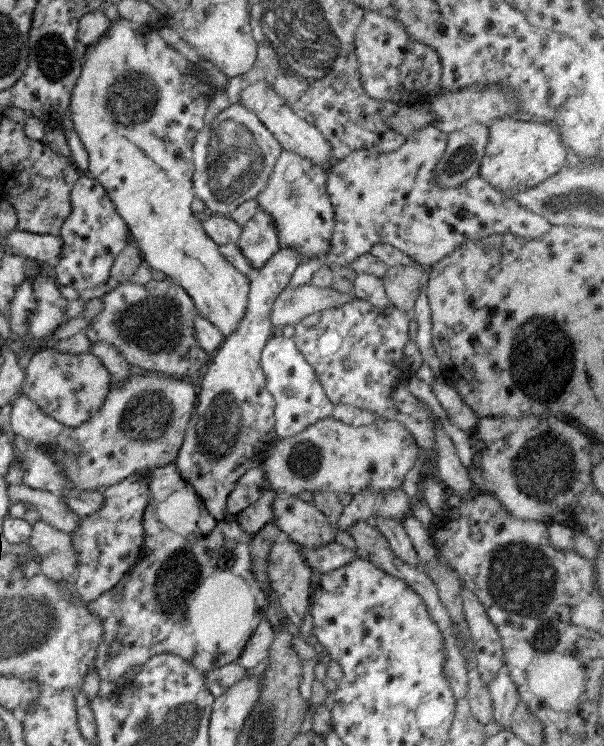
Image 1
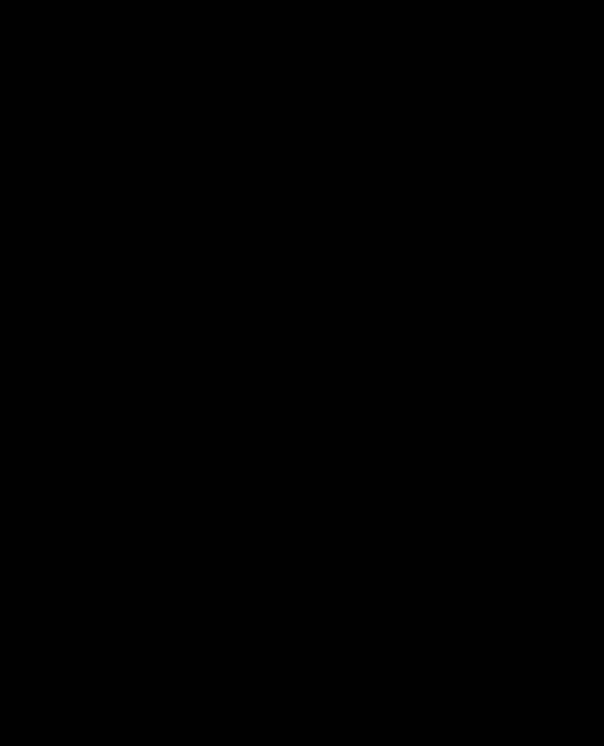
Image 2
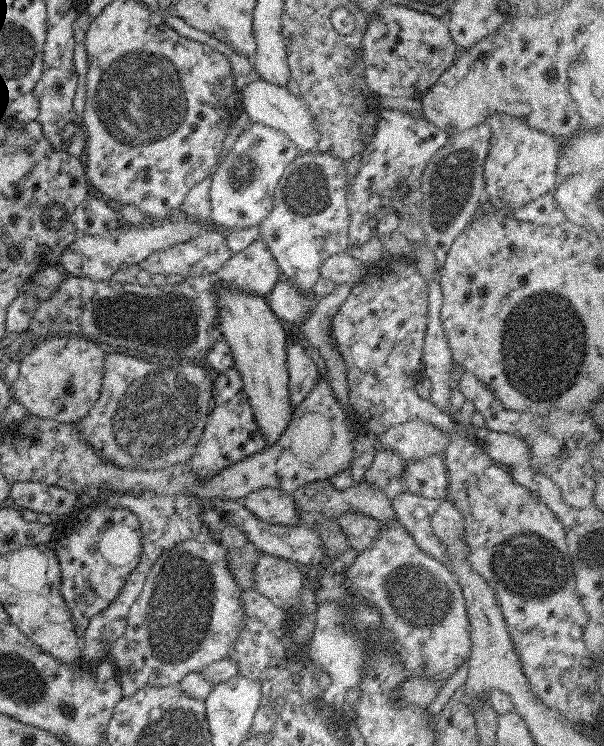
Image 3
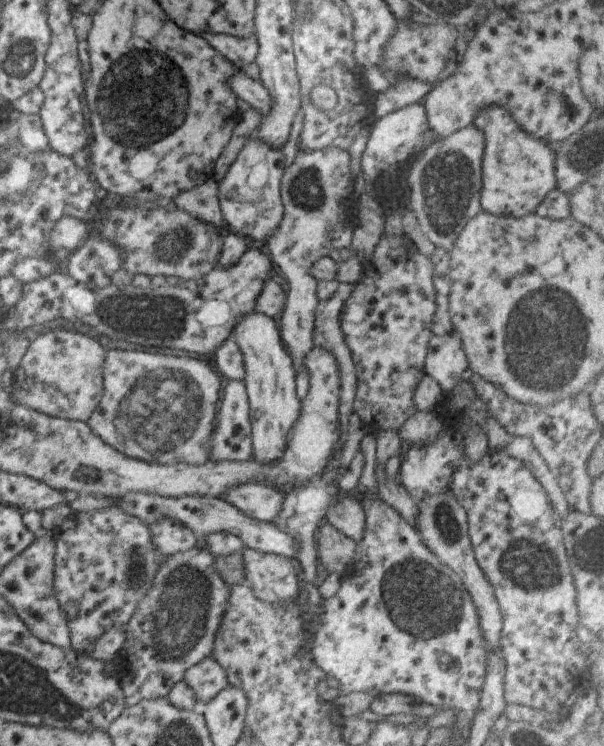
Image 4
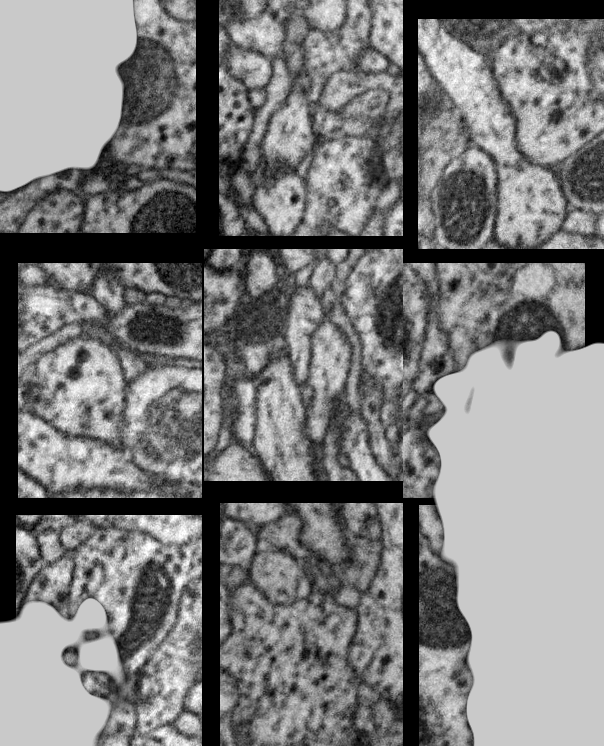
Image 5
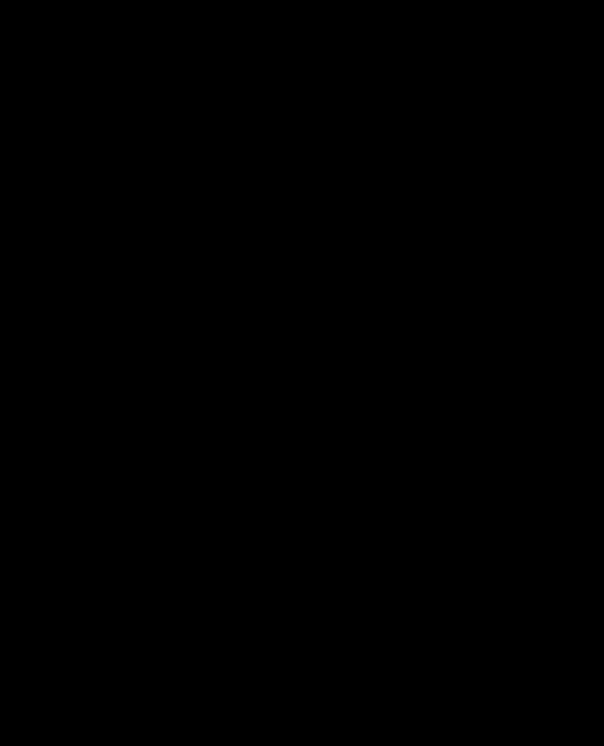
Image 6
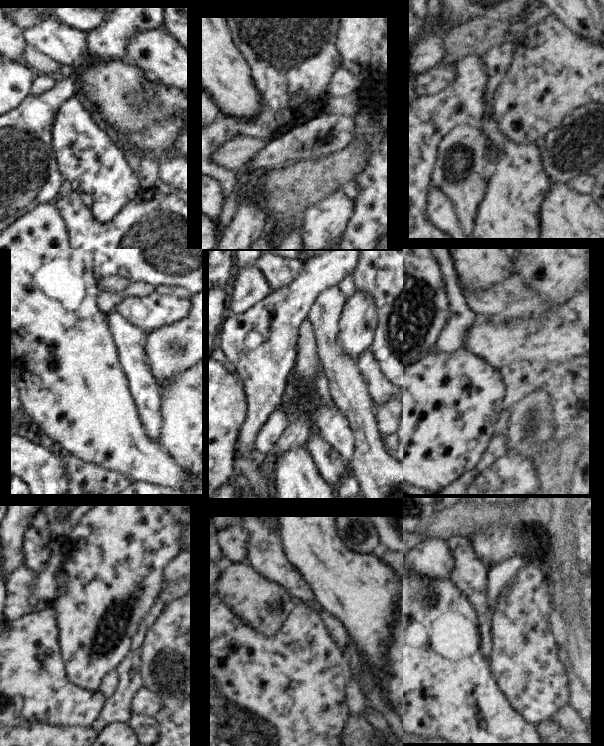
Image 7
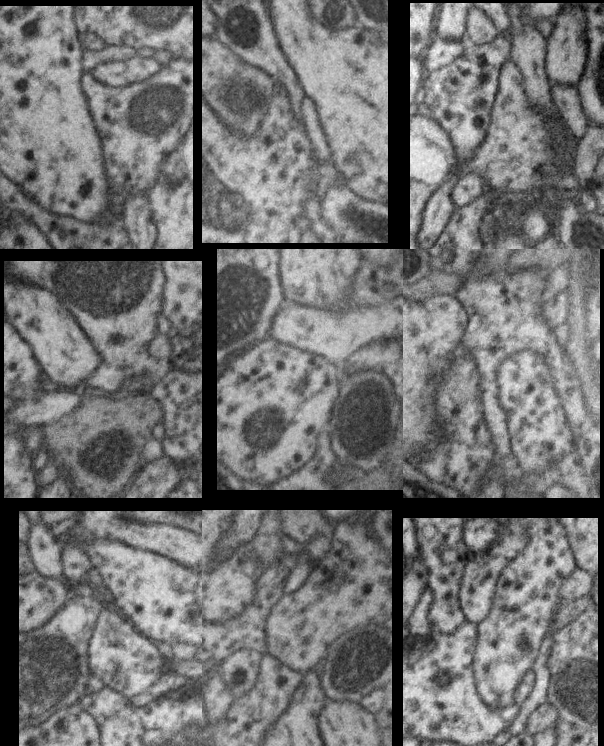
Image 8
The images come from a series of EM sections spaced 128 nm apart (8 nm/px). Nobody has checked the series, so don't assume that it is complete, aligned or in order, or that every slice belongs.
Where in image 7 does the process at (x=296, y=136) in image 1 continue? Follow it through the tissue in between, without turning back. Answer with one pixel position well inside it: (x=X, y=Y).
(x=158, y=52)

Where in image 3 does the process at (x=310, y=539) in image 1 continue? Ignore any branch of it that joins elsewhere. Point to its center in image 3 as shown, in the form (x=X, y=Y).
(x=270, y=505)

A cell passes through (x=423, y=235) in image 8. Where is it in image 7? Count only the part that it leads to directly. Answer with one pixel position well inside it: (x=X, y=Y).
(x=264, y=371)

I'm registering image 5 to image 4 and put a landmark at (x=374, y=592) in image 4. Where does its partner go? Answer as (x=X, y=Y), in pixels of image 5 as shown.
(x=393, y=597)

